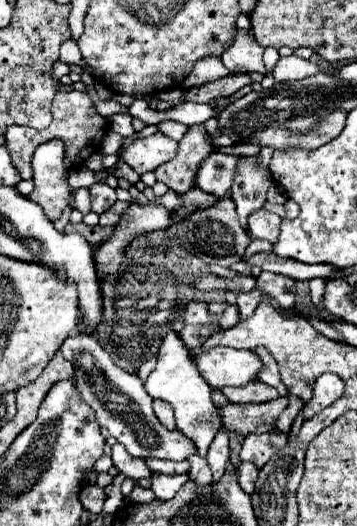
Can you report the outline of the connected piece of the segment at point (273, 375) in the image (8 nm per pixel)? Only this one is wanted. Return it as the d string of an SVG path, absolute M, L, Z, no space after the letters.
M256 348L256 350L252 350L254 354L258 354L258 358L262 360L262 368L260 368L260 374L256 374L256 378L260 380L260 382L264 382L264 384L270 384L270 386L274 386L278 392L280 392L280 396L286 396L288 394L288 388L282 384L282 380L280 380L280 372L278 372L278 364L276 364L276 360L272 358L272 354L266 350L266 348Z

